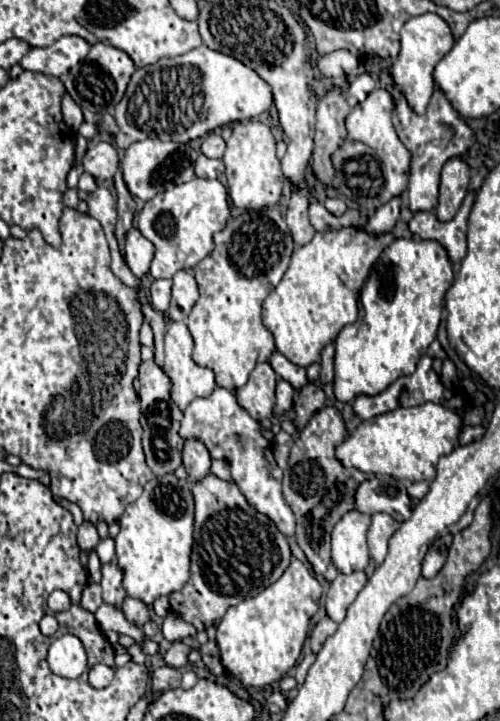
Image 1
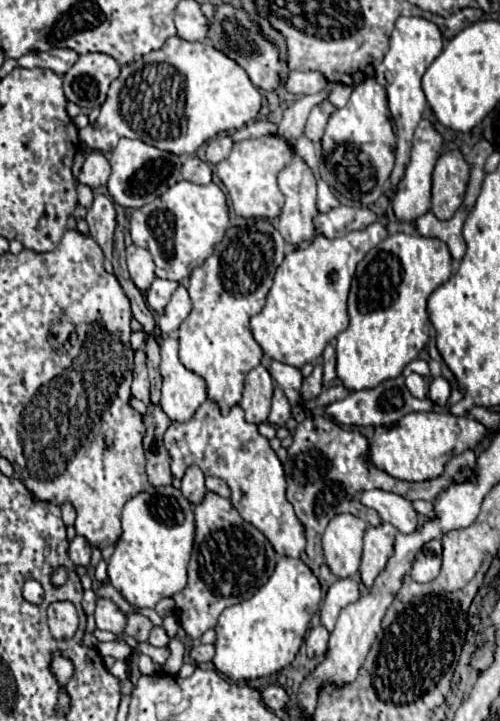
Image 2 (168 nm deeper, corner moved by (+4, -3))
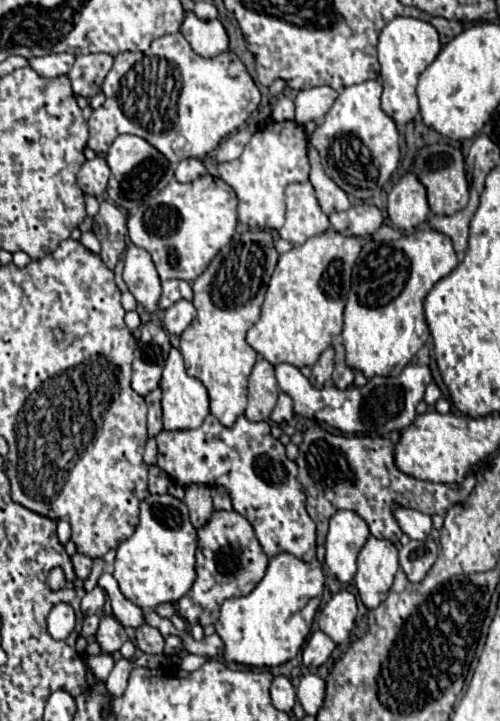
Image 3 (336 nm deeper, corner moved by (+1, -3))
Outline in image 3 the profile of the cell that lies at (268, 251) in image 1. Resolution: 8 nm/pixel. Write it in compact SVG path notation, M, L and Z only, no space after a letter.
M249 229L235 233L229 245L215 255L205 273L191 283L197 317L181 333L179 351L185 359L187 373L207 387L211 413L225 427L231 427L247 405L247 377L257 361L257 351L247 343L245 335L261 317L261 305L277 259L279 253L273 235L263 229Z

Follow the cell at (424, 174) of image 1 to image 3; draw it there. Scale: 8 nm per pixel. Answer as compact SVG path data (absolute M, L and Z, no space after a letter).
M405 173L387 197L389 219L403 231L415 229L429 215L427 189L415 173Z

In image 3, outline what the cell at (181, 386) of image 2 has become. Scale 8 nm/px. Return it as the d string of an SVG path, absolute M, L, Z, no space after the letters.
M171 349L163 377L161 377L161 391L163 391L163 425L169 431L175 429L195 429L203 423L203 419L209 415L209 395L203 383L191 375L187 375L183 367L183 357L179 349Z

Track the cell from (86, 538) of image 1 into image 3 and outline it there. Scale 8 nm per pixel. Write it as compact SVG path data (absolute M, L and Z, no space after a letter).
M75 553L75 555L71 557L71 561L73 561L75 575L77 575L79 579L89 577L89 571L91 571L91 557L87 557L87 555L83 555L83 553Z

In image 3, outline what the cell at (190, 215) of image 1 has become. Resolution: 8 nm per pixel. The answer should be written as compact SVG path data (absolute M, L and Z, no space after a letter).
M211 175L197 179L193 183L171 181L159 195L143 203L133 215L129 215L129 237L137 247L151 253L159 277L195 281L217 255L217 251L227 245L237 227L237 199L233 189Z

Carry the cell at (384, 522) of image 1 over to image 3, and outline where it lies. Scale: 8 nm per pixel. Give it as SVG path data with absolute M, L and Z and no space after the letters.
M369 537L357 559L355 585L367 609L377 607L393 583L399 569L397 545L389 539Z

